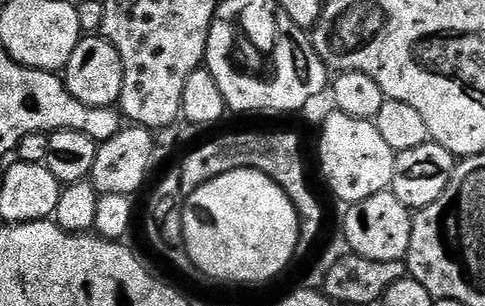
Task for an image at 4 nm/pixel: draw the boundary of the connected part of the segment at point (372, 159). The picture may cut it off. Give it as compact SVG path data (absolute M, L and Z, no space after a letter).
M329 112L330 115L324 121L320 129L320 173L328 184L328 189L343 203L370 199L370 195L378 195L385 192L391 186L394 179L394 163L396 152L382 139L375 120L363 121L354 119L345 113Z

